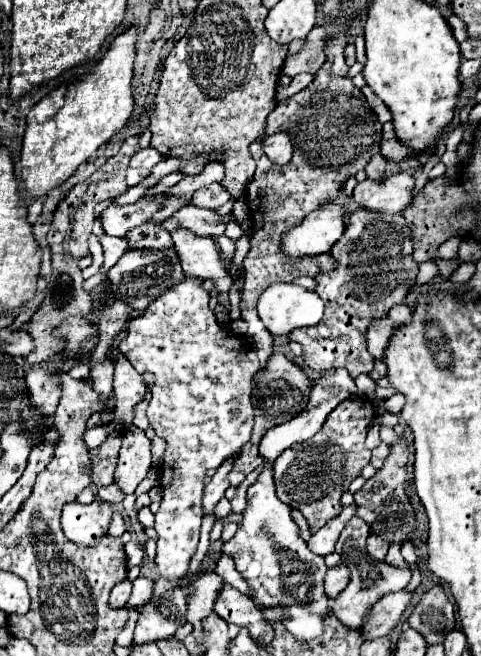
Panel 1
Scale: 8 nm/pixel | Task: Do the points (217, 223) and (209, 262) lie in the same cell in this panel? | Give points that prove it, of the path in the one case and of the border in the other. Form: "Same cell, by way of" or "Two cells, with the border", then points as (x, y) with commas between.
Two cells, with the border (171, 233), (174, 232), (174, 230), (179, 229), (179, 227), (184, 227), (185, 229), (191, 230), (194, 234), (213, 237)

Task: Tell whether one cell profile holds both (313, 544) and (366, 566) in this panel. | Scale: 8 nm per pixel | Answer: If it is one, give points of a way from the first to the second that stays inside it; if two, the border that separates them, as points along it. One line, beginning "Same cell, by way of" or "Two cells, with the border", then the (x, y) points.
Two cells, with the border (335, 551), (336, 542), (346, 522), (355, 516)

